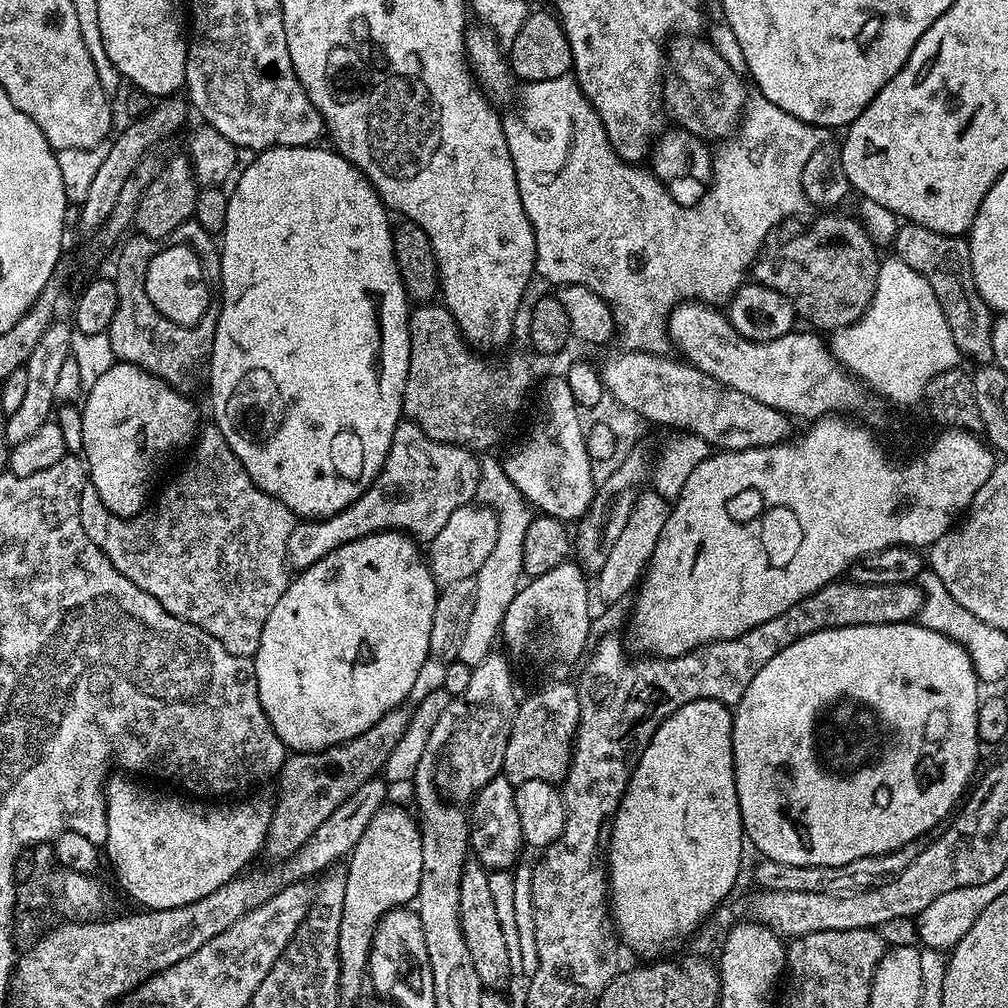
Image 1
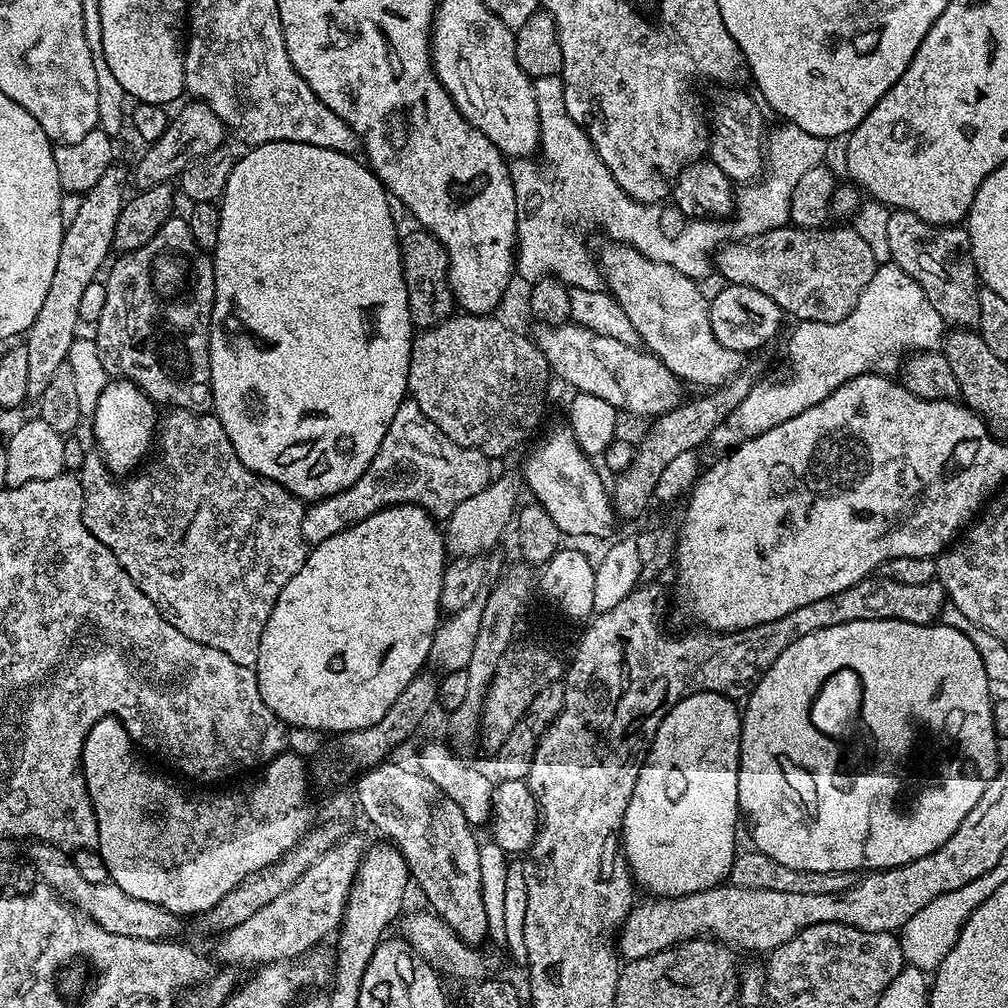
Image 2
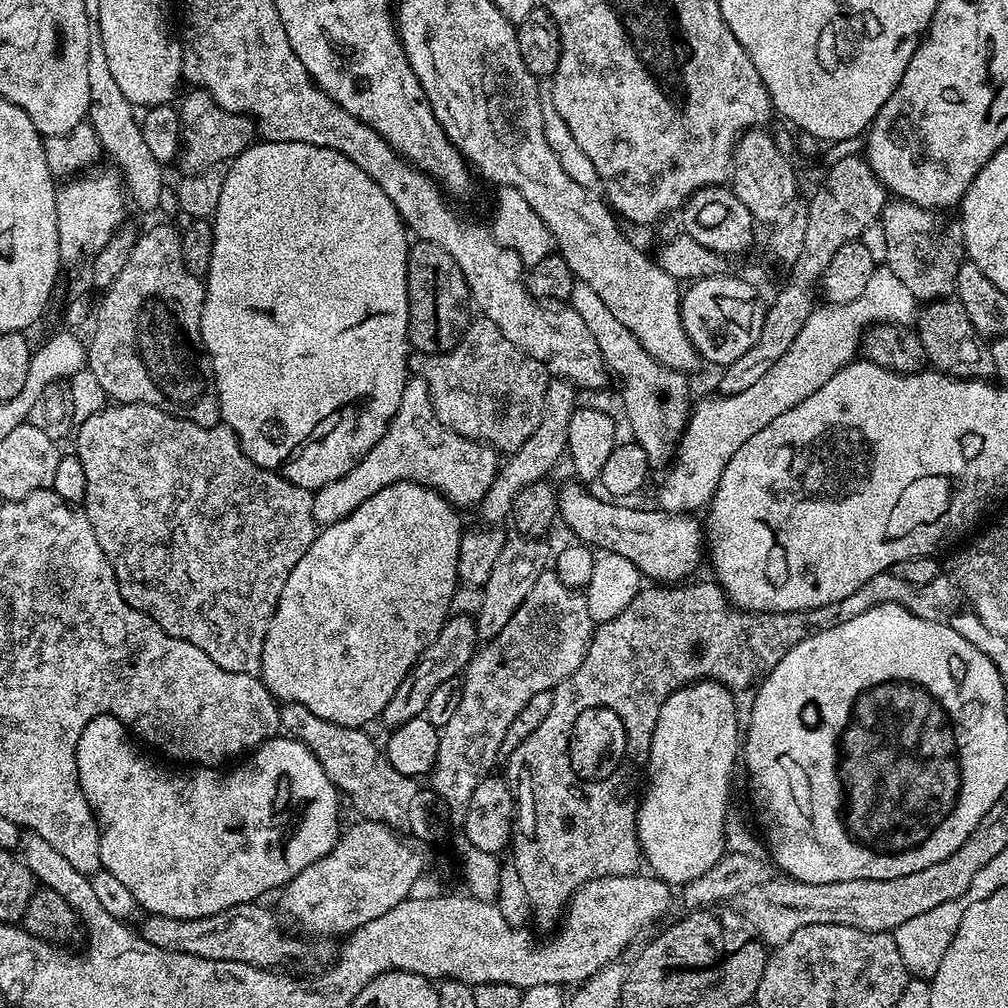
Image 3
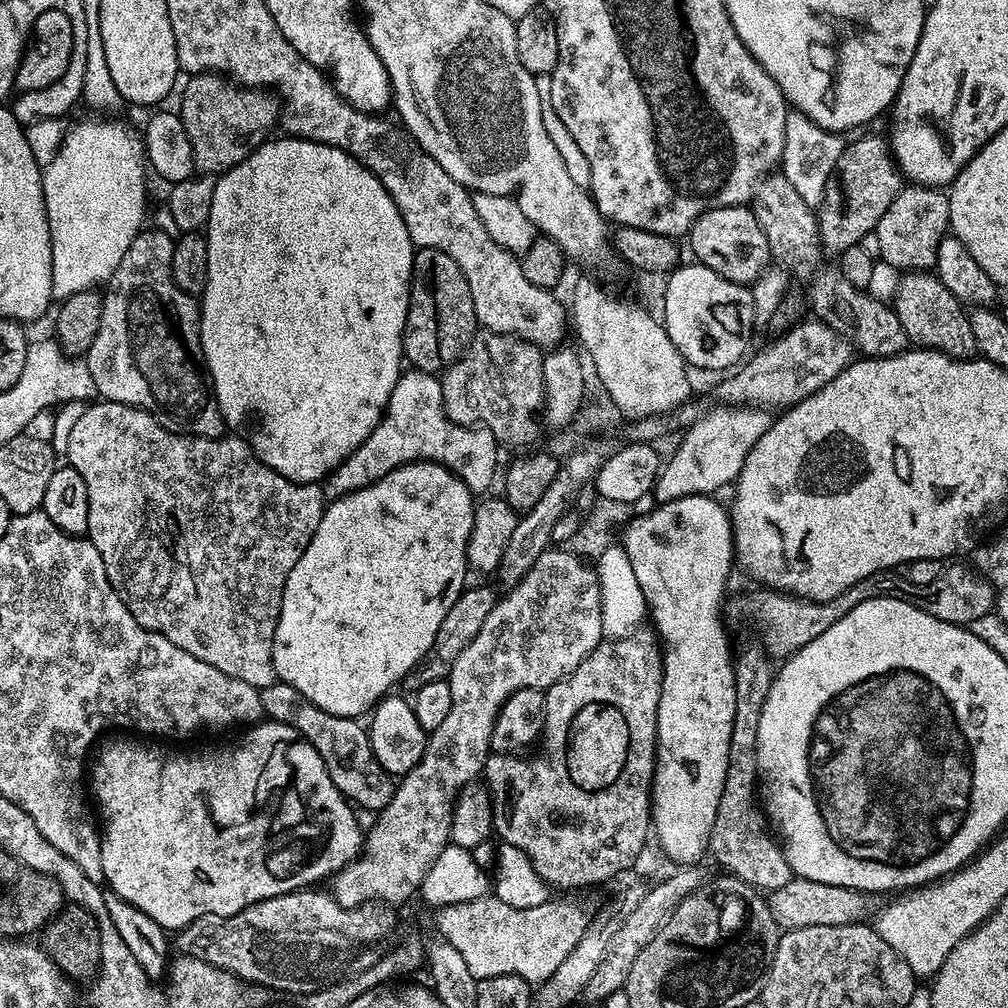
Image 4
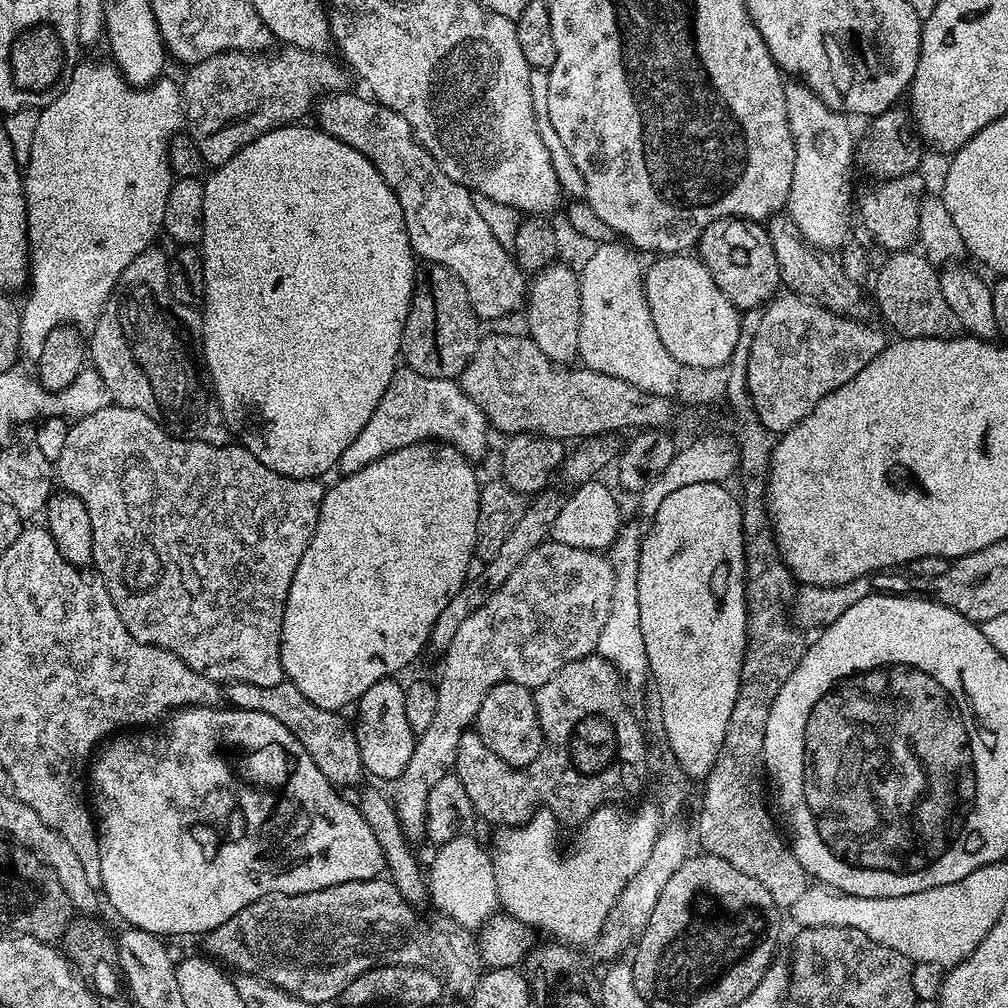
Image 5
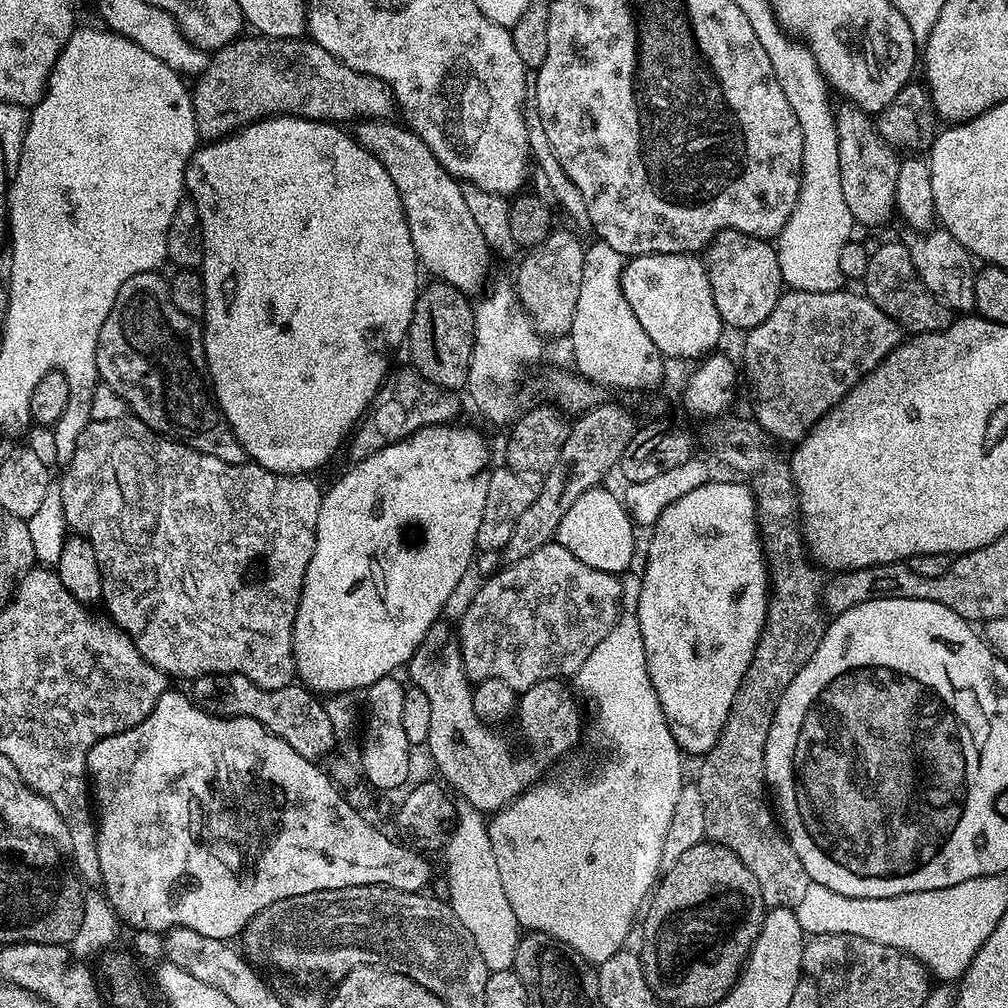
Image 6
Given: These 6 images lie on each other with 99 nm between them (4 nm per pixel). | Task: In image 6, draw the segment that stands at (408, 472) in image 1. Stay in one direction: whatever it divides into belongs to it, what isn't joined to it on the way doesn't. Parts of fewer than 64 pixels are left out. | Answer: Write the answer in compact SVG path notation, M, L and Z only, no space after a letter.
M408 366L401 372L395 372L380 385L366 415L351 433L353 461L364 460L378 450L412 436L418 429L427 428L429 424L444 424L457 417L455 414L460 408L460 396L455 391L443 390Z

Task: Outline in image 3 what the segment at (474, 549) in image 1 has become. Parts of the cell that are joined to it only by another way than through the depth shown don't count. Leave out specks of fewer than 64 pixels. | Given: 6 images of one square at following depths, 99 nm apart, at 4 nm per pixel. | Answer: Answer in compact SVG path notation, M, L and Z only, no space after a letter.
M557 378L549 379L538 430L534 430L534 434L530 438L526 438L526 442L522 442L522 446L517 452L511 453L505 459L508 460L505 464L503 461L499 465L490 490L486 490L486 494L479 502L478 511L480 511L480 516L484 519L481 521L485 525L492 526L497 522L507 521L512 515L514 498L518 498L520 491L534 482L545 479L549 475L547 472L554 471L556 463L562 458L565 459L568 451L567 434L570 429L570 420L578 407L576 394L578 394L578 388L570 381Z

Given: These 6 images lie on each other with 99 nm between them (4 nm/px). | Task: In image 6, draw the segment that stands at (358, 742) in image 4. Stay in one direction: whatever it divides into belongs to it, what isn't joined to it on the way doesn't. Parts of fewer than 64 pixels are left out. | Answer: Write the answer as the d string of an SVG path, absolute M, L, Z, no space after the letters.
M236 680L236 704L244 708L244 712L252 712L250 718L262 722L278 738L290 742L298 754L307 760L316 760L331 746L334 733L330 720L324 713L324 705L309 689L299 682L287 684L285 688L268 690L266 688L248 688L244 680Z

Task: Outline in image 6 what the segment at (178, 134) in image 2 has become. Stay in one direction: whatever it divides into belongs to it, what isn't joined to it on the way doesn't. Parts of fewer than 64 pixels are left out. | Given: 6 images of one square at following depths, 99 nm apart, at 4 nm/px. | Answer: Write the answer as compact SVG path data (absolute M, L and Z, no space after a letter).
M241 35L225 48L215 49L204 71L195 77L196 88L194 84L191 89L192 105L196 115L197 133L205 141L223 140L245 125L255 124L258 120L267 120L270 116L300 116L303 120L325 122L344 122L340 120L388 122L393 119L392 92L378 78L356 72L338 58L334 58L334 54L322 50L322 46L318 46L310 38L251 35Z

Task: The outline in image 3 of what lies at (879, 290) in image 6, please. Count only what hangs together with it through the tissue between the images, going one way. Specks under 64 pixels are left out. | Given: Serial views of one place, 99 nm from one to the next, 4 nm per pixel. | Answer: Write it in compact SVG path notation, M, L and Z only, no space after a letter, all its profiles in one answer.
M945 298L925 303L914 321L917 333L928 356L928 364L935 371L944 372L959 380L991 381L996 376L994 354L989 341L974 330L974 322L955 298Z

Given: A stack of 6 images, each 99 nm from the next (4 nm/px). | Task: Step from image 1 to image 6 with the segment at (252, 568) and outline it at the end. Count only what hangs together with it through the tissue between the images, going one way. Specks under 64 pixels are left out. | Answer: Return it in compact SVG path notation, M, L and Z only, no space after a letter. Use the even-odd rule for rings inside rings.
M125 414L122 418L109 418L107 422L98 419L89 420L88 424L82 430L82 434L76 440L76 449L72 451L72 457L66 461L64 477L58 480L60 485L60 493L62 494L62 506L64 507L64 524L75 535L84 537L90 542L90 546L94 546L94 558L98 558L98 566L100 567L100 577L102 578L102 604L108 607L111 623L122 629L126 635L134 642L134 646L138 650L138 654L142 654L142 658L150 666L154 666L159 672L163 672L165 677L185 676L186 679L192 680L195 676L211 676L219 677L222 675L242 674L246 678L250 678L259 688L268 690L278 690L285 688L287 684L293 683L297 679L296 663L294 662L294 654L292 653L292 635L294 634L294 618L296 617L296 607L300 601L302 594L302 586L306 578L306 566L310 566L310 558L314 554L314 546L316 545L316 527L318 526L318 510L320 509L320 501L322 499L322 488L312 481L313 477L308 474L299 476L284 476L281 472L268 472L260 464L245 462L243 464L231 464L230 462L222 462L222 458L214 458L210 454L202 454L198 450L194 450L190 446L180 444L177 440L170 440L166 436L159 436L153 428L146 426L137 416ZM252 560L260 560L260 576L261 580L247 580L244 575L248 572Z

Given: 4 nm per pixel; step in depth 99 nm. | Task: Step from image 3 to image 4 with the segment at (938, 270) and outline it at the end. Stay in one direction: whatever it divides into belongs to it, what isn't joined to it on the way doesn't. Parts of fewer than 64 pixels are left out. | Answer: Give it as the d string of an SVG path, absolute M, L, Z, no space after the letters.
M927 186L901 187L898 198L890 202L890 210L882 214L874 233L879 259L901 270L935 269L938 246L950 232L949 214L947 191Z

